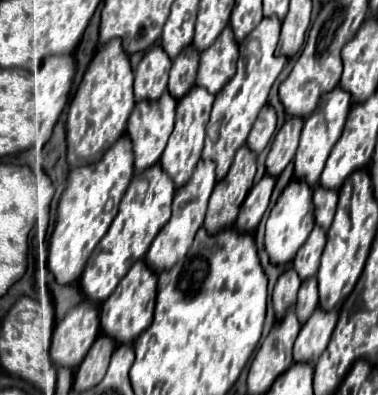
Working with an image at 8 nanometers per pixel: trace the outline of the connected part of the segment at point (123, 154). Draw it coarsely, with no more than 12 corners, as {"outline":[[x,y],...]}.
{"outline":[[124,134],[72,168],[48,268],[78,282],[134,176]]}

